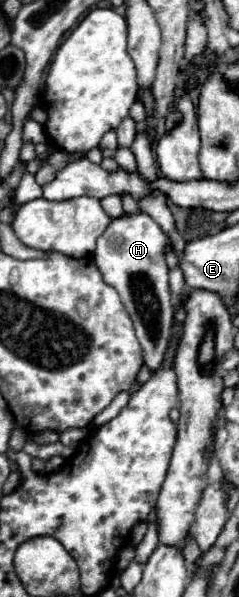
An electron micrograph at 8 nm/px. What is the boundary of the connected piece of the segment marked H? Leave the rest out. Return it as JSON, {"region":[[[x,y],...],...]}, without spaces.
{"region":[[[145,212],[123,214],[119,218],[113,218],[111,224],[107,226],[107,230],[99,236],[97,248],[95,248],[95,254],[93,254],[93,260],[95,260],[103,280],[107,284],[111,284],[123,300],[123,304],[125,304],[125,308],[127,308],[127,312],[133,320],[137,338],[143,346],[143,360],[151,370],[157,370],[159,364],[163,362],[167,342],[169,342],[169,326],[173,324],[173,306],[171,306],[171,290],[169,290],[169,266],[165,262],[167,244],[169,244],[167,234],[159,228],[159,224],[149,214],[145,214]]]}

